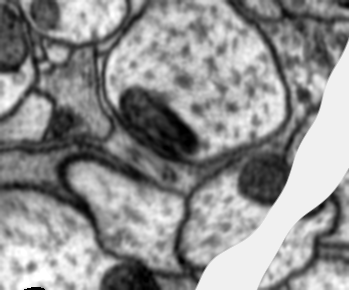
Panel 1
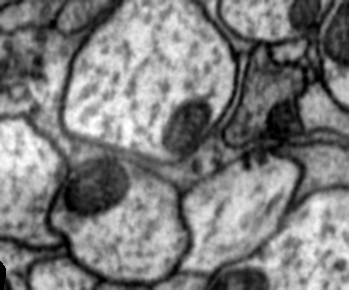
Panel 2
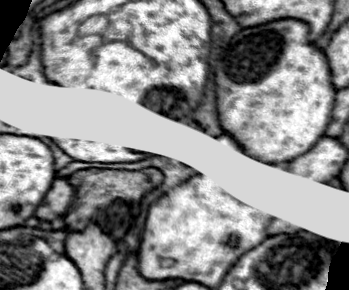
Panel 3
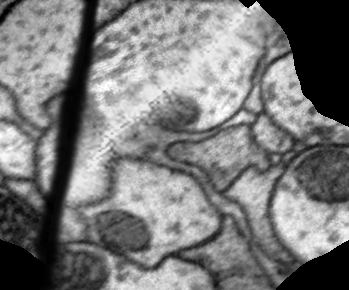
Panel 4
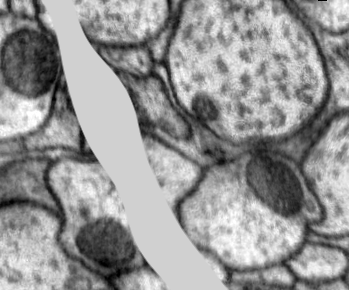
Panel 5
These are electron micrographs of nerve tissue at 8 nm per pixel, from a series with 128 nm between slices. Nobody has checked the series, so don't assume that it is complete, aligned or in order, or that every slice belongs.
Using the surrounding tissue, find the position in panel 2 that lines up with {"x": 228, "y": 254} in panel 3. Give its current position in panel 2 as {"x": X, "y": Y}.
{"x": 261, "y": 227}

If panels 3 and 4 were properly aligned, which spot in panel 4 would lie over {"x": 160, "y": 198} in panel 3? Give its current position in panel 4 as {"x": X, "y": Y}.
{"x": 172, "y": 179}

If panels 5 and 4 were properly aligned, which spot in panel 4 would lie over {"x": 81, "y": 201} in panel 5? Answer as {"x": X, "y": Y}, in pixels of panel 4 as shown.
{"x": 186, "y": 228}

